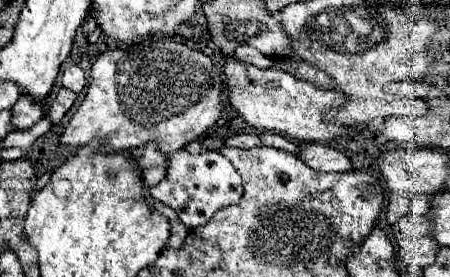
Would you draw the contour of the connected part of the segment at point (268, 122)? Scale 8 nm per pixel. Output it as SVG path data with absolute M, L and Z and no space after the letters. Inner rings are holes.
M234 56L224 58L224 74L228 78L228 100L240 118L244 118L254 128L264 128L272 132L280 132L294 140L330 140L336 136L346 136L348 130L338 124L330 124L324 120L324 112L332 106L340 106L346 98L332 90L316 88L306 80L298 80L296 76L278 70L278 68L258 68L258 74L250 68L250 64L236 60Z

